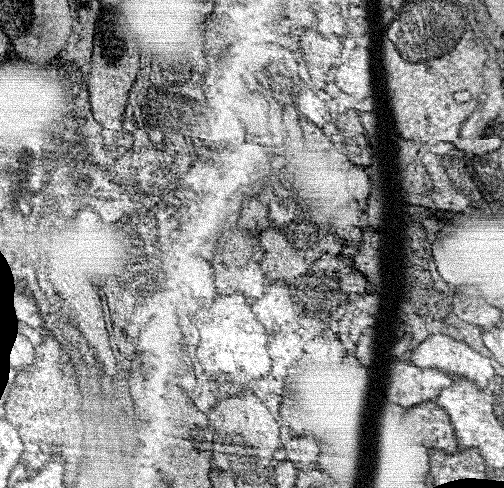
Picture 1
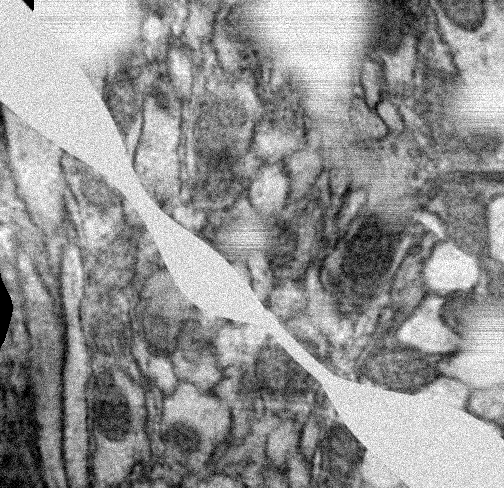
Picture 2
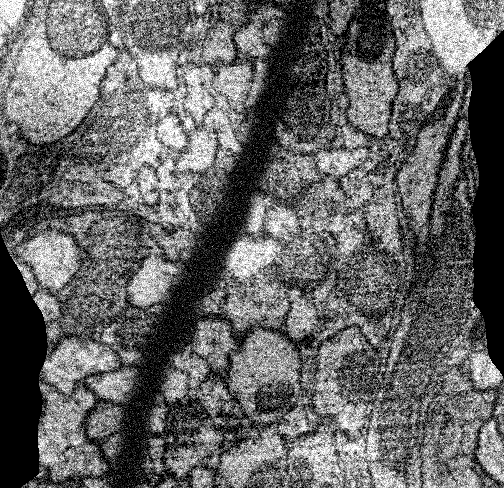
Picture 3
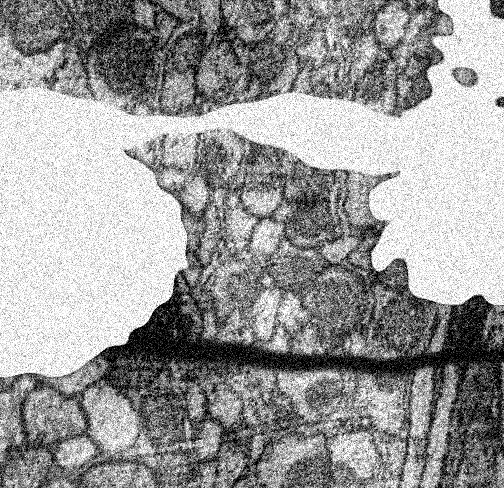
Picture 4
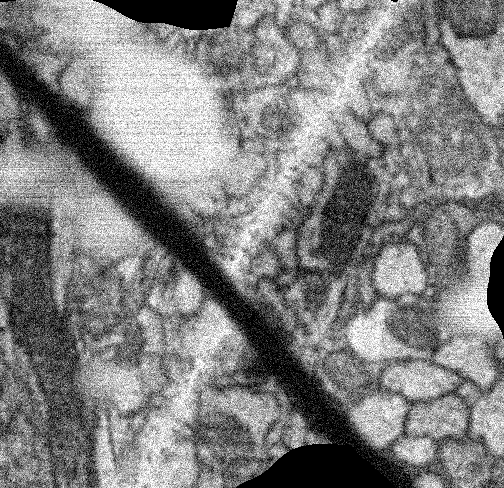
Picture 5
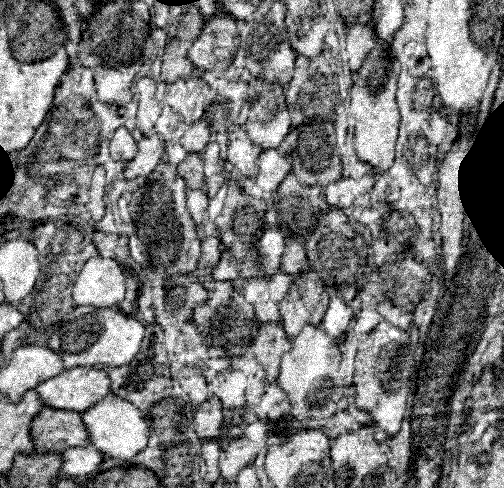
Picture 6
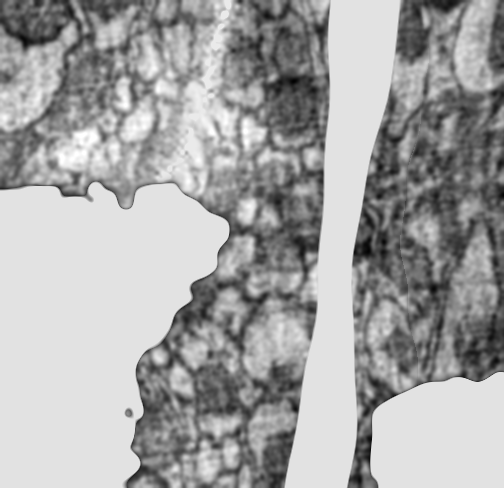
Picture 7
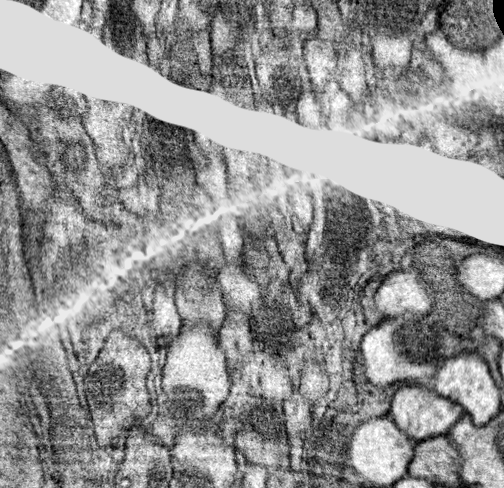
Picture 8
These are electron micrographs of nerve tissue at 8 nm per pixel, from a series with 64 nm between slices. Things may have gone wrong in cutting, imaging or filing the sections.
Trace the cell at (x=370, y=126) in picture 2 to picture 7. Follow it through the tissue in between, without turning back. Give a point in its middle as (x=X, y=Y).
(x=135, y=128)

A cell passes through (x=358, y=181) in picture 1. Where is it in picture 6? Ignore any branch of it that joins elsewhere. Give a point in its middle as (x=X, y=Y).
(x=196, y=200)

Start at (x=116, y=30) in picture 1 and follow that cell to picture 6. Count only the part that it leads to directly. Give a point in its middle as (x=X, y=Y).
(x=373, y=106)

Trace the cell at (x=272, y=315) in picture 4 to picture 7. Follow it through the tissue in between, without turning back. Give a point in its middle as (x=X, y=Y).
(x=247, y=208)

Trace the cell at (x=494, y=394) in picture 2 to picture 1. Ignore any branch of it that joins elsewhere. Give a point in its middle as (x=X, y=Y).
(x=429, y=425)

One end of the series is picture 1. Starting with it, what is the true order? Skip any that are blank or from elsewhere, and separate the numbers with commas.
1, 7, 8, 3, 6, 5, 4, 2

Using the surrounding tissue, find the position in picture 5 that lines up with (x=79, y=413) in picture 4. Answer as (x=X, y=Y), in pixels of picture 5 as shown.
(x=412, y=414)

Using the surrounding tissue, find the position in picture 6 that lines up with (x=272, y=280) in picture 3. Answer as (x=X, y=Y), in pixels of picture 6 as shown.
(x=317, y=273)

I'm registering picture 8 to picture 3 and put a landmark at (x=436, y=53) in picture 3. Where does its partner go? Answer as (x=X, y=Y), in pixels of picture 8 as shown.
(x=48, y=101)

